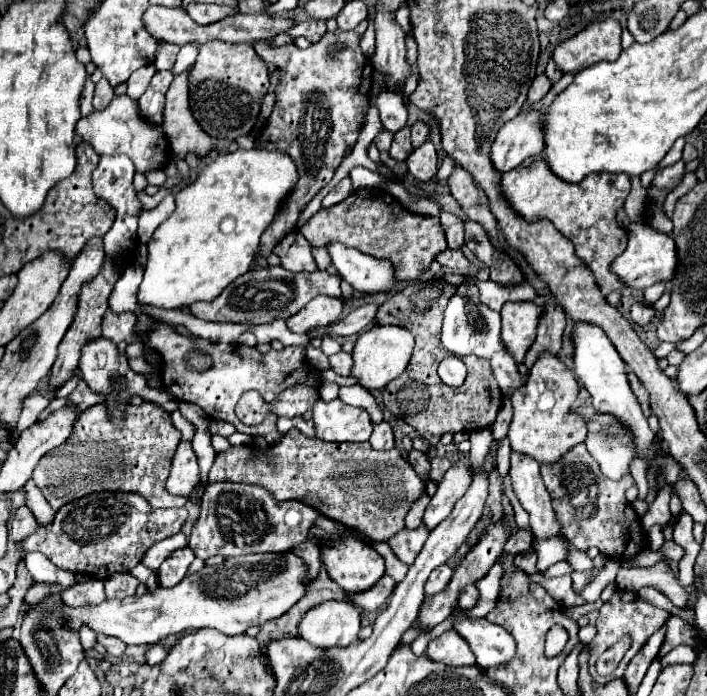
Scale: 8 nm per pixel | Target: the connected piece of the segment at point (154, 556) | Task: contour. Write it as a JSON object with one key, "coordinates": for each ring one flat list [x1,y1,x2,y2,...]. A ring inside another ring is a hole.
{"coordinates":[[178,532,178,534,170,536,170,538,158,542,156,546,152,546,152,548,146,552,142,564,146,564,146,566,152,568,152,570,158,570,160,564,162,564,172,552,176,552,178,548,184,548,184,546,188,546,188,538,186,538,182,532]]}

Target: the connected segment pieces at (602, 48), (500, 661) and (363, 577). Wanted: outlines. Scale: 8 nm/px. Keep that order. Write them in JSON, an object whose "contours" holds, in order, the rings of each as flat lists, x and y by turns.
{"contours":[[[602,20,556,46,552,58,562,74,578,74,600,60,616,60,622,52,620,22]],[[458,618,454,622,454,628,470,644,472,652,476,654,476,664,482,670,504,666,514,656,514,636,502,626,490,624,484,618]],[[348,538,338,540,334,546,322,546,322,562,326,564,326,570,338,586,342,586,346,592,362,592,374,586,384,576,384,558,368,544]]]}

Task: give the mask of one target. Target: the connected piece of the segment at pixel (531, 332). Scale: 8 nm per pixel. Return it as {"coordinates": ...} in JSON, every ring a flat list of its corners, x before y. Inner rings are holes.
{"coordinates":[[506,302,500,310,502,314,502,342,508,352,514,356,523,378,527,378,529,370,524,365,524,356,536,338,538,316,542,310,534,302]]}

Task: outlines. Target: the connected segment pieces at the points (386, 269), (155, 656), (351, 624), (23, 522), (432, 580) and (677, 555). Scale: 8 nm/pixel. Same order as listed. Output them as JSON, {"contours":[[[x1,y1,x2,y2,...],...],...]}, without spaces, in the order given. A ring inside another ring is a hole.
{"contours":[[[328,244,328,252,340,276,352,288,356,288,356,292,364,292,364,294,394,292,394,286,398,284,398,280,390,260,374,258,354,248,346,248,342,244]],[[156,644,156,646,152,646,152,648,146,652,146,664,150,664,150,666,160,664,160,662,166,658,166,654,168,654,168,648]],[[328,600,310,608,298,626,298,636,318,648,342,648,360,640,362,624,350,602]],[[22,506,16,510,16,514,10,520,9,540,12,542,20,542,31,534,34,530,38,530,38,522,34,518,34,514,30,512,28,506]],[[448,564,438,566,436,572,432,572,430,578,428,578,428,582,426,582,426,594,430,596,430,594,436,594,436,592,444,590,446,584,450,582,450,578,452,578,452,568]],[[666,540,664,544,662,544,662,550,660,550,660,554,668,560,668,562,672,562,672,564,676,564,680,558,682,558,682,554,684,554,684,550,674,542,674,540]]]}

